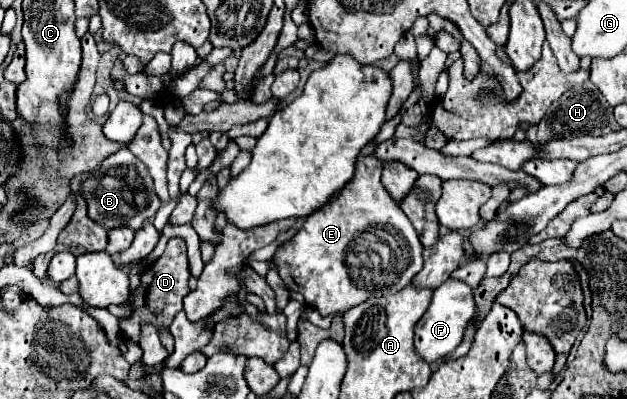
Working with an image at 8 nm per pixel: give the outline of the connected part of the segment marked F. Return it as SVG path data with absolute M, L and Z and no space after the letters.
M447 279L433 291L433 301L425 315L415 325L415 353L425 359L427 363L439 361L449 355L463 339L463 331L469 325L475 311L473 291L467 283L459 283L455 279Z

